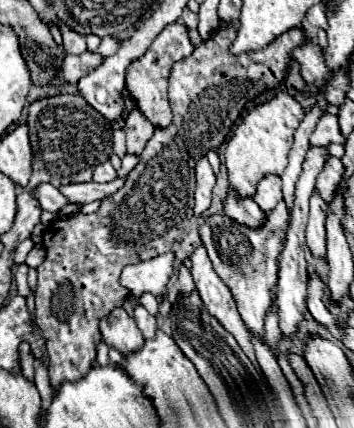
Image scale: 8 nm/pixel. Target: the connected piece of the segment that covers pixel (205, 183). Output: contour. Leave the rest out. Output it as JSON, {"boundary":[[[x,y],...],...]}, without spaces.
{"boundary":[[[202,156],[196,162],[196,206],[194,206],[194,214],[202,214],[210,206],[210,196],[212,196],[214,184],[216,184],[214,170],[208,164],[206,156]]]}

